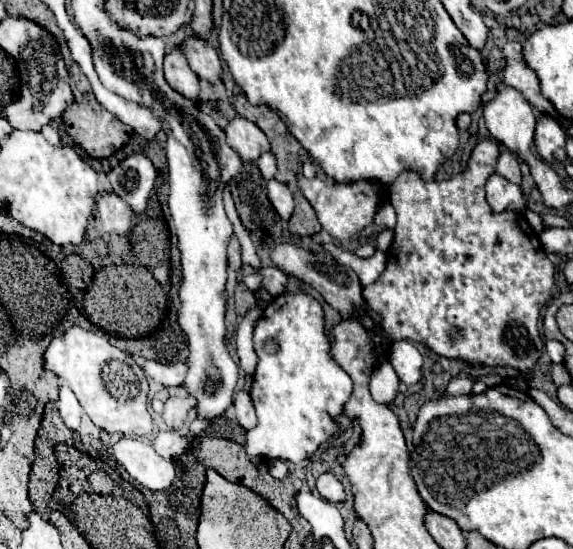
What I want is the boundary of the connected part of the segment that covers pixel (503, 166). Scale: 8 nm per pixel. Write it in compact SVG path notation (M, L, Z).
M503 150L499 154L499 160L497 160L497 174L501 174L503 178L507 178L509 182L515 182L515 184L521 184L521 170L519 170L519 162L517 162L517 156L509 150Z

